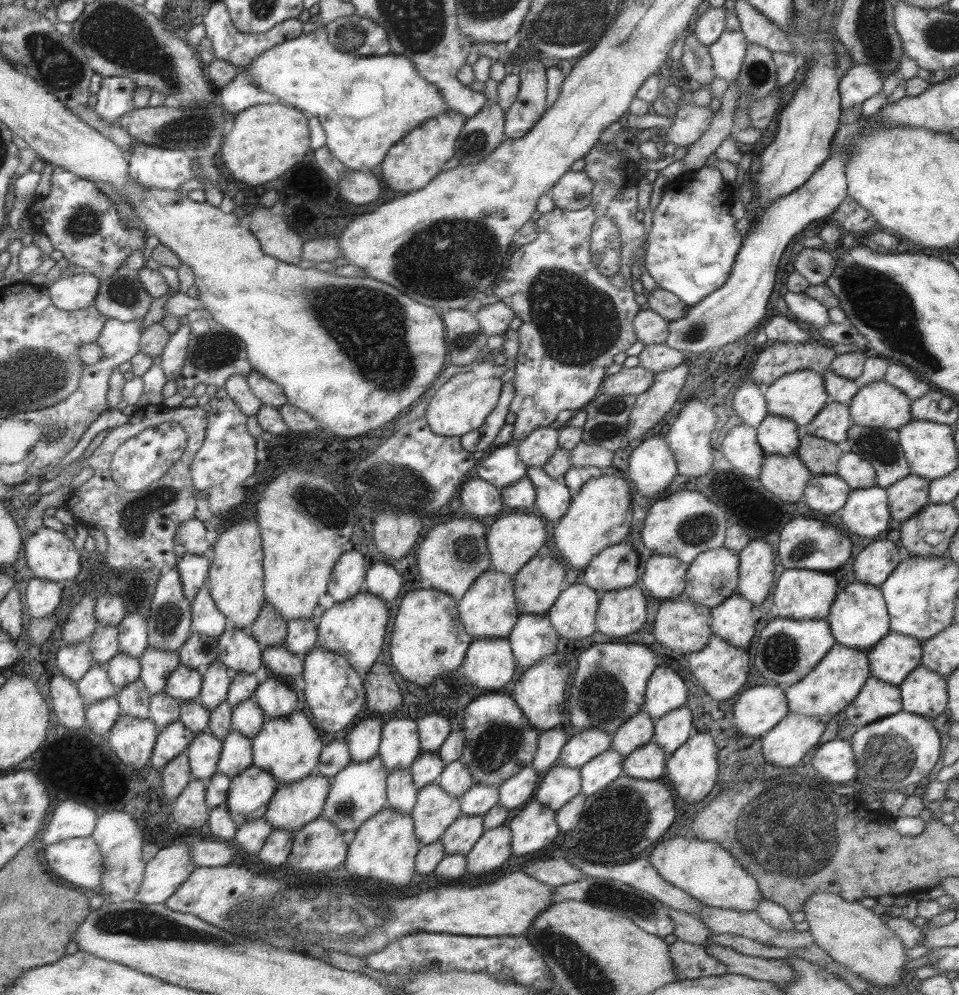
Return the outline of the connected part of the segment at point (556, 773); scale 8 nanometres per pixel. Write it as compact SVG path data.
M554 766L541 776L534 800L555 811L560 810L566 801L581 792L581 772L578 768Z

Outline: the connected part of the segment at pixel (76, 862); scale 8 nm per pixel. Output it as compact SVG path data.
M92 836L46 846L46 862L64 880L97 890L101 886L104 857Z

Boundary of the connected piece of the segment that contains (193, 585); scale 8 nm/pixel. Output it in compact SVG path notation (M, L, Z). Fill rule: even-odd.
M186 553L179 557L177 569L179 570L185 595L192 600L195 594L207 584L209 577L208 559L204 555Z

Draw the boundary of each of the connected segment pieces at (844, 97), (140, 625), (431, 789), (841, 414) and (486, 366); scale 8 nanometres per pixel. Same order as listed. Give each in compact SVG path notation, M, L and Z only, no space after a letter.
M854 64L840 79L842 108L862 104L867 98L882 90L883 74L869 64Z
M138 611L128 612L117 627L121 651L139 658L149 645L147 615Z
M438 782L423 786L411 812L416 838L421 844L438 842L462 813L461 799L450 796Z
M831 400L816 416L804 427L807 434L813 434L836 444L846 440L847 428L853 425L849 405Z
M474 361L471 366L472 371L452 376L430 398L424 418L427 419L432 432L442 436L464 436L478 428L496 408L503 385L500 377L496 377L498 365L488 361L481 363Z

